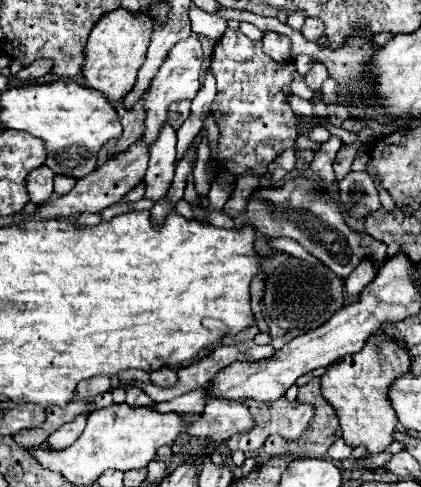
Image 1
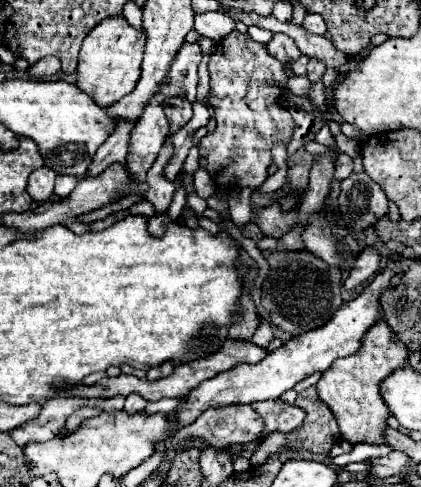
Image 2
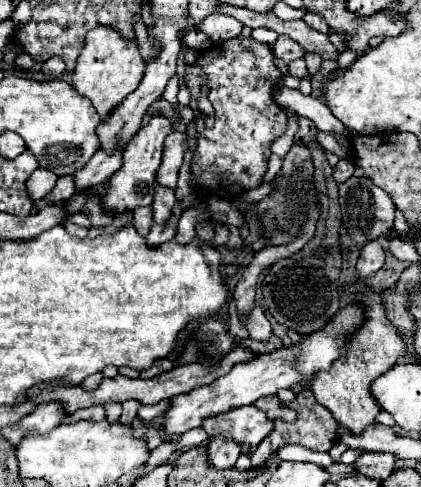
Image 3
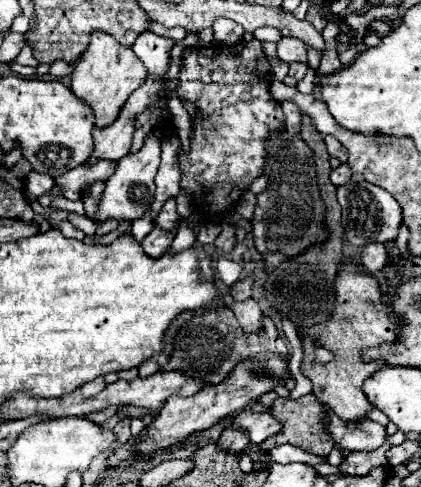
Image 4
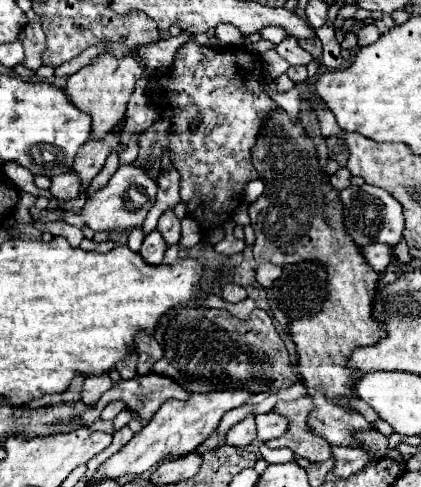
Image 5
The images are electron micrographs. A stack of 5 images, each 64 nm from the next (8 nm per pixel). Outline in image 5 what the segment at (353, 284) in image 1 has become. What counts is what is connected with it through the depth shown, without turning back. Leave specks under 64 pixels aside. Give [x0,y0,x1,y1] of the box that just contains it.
[360,242,392,272]

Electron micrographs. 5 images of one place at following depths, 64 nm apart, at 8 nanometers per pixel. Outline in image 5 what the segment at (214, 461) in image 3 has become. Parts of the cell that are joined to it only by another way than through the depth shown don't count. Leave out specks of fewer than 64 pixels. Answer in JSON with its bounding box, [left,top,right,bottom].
[226,416,256,448]

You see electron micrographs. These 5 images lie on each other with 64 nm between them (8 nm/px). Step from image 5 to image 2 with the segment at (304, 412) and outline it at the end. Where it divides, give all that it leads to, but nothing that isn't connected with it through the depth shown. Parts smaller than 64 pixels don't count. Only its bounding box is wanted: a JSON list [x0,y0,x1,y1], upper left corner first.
[250,386,340,466]

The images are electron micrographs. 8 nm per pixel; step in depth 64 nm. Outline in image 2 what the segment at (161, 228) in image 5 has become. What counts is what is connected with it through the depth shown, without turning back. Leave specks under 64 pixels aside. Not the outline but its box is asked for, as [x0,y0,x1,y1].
[146,136,174,212]

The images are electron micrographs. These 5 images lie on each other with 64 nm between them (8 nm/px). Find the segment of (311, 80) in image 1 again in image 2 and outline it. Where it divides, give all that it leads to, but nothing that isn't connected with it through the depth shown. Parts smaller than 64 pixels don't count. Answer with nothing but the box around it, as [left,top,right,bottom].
[306,60,326,84]

